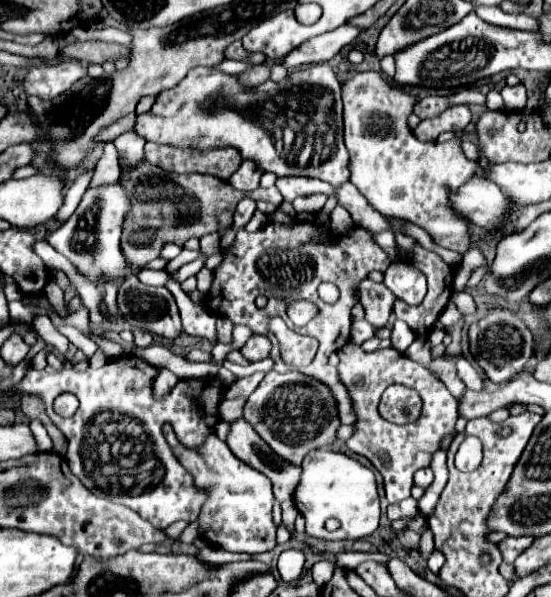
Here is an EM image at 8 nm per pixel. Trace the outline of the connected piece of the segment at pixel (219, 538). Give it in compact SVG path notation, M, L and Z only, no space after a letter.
M164 424L162 430L176 458L194 476L194 486L206 490L206 502L198 516L202 538L228 552L260 554L272 550L276 546L276 526L272 522L274 494L270 480L264 474L258 474L252 466L246 466L246 462L238 462L238 458L230 454L226 442L222 442L216 434L208 434L204 446L190 450L178 442L170 424Z

